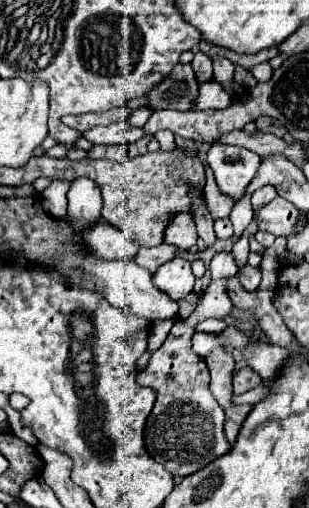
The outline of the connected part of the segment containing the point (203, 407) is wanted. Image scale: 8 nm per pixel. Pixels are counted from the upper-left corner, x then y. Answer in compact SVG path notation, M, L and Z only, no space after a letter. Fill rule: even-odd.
M216 280L208 286L204 296L200 298L194 314L182 322L176 322L162 344L148 362L148 366L138 374L136 382L140 386L152 388L156 392L154 408L146 420L144 428L144 446L148 454L160 462L170 474L190 476L222 454L230 452L230 444L224 436L224 410L210 394L208 382L210 372L198 354L194 354L190 338L194 334L194 326L210 316L228 316L232 310L232 302L226 294L226 280Z

